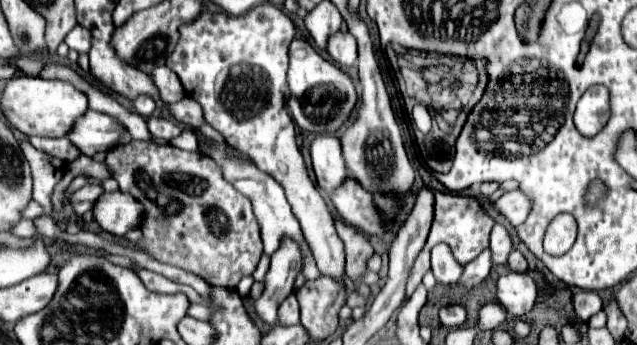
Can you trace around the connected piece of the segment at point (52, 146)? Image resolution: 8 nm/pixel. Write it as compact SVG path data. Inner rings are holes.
M30 137L28 139L36 149L40 151L46 151L46 153L52 153L56 157L60 157L62 161L66 159L68 163L74 161L80 151L76 149L76 145L68 139L68 137L60 137L60 139L46 139L46 137Z

